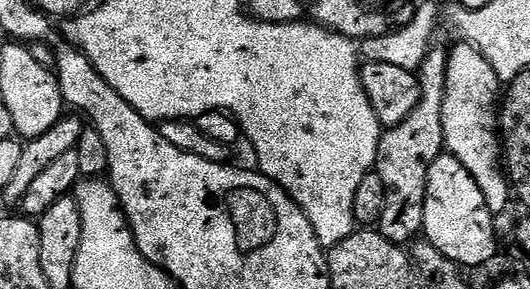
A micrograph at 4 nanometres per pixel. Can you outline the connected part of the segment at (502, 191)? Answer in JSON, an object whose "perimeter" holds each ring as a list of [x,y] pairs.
{"perimeter":[[[459,42],[447,53],[447,77],[445,78],[445,102],[443,103],[443,142],[446,151],[469,174],[481,189],[485,206],[491,215],[499,218],[513,200],[513,189],[505,175],[505,157],[501,151],[501,81],[489,62],[473,45]]]}

